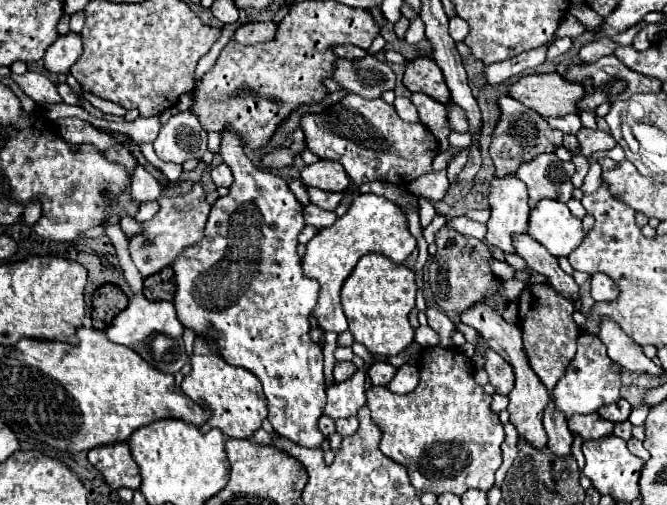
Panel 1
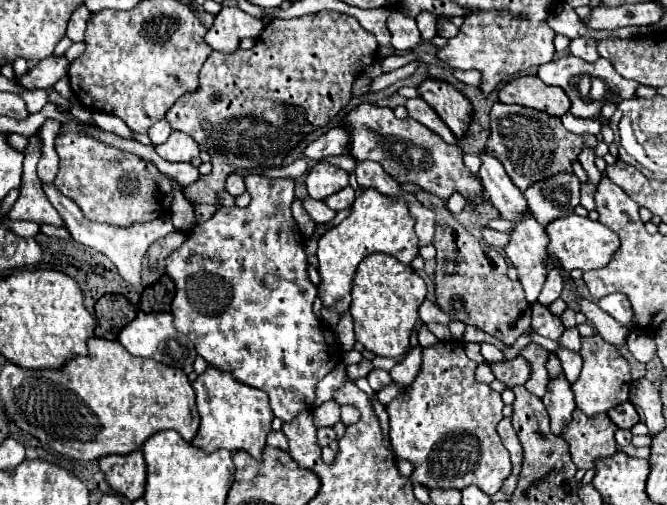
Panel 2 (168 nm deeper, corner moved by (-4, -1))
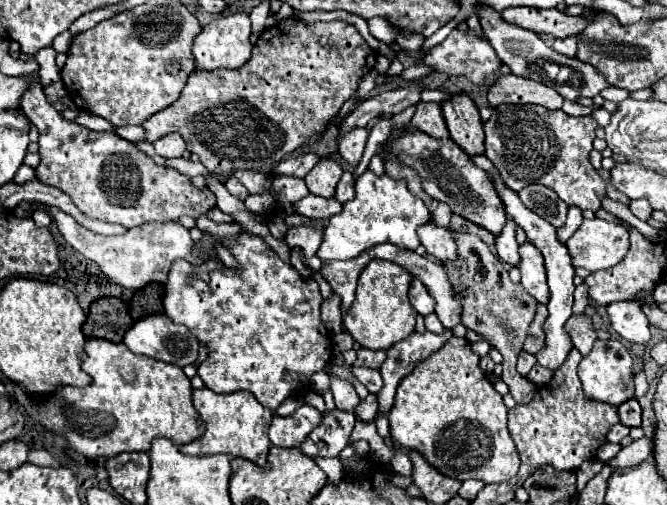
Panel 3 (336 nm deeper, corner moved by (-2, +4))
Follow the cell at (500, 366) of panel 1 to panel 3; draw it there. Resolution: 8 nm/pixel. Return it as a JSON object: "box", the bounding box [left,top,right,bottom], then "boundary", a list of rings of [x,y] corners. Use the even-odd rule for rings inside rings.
{"box":[516,352,536,376],"boundary":[[[520,352],[520,356],[518,356],[518,366],[516,366],[516,368],[518,368],[518,372],[520,372],[522,376],[526,376],[534,364],[536,364],[536,358],[534,358],[532,354]]]}

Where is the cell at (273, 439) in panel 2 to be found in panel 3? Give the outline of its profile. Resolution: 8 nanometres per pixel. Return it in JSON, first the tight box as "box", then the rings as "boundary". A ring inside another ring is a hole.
{"box":[268,404,324,448],"boundary":[[[304,404],[292,416],[286,418],[274,416],[268,436],[274,446],[282,446],[282,448],[300,446],[302,440],[308,436],[308,432],[322,422],[322,418],[324,418],[322,412]]]}

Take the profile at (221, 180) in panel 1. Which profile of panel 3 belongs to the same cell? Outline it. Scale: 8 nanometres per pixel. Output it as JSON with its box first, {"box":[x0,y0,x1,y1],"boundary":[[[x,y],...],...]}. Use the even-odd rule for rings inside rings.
{"box":[226,176,248,200],"boundary":[[[230,176],[228,180],[226,180],[226,188],[228,188],[228,192],[232,194],[232,196],[236,196],[236,198],[240,198],[240,200],[244,200],[246,196],[248,196],[248,190],[240,184],[240,180],[238,178],[234,178],[234,176]]]}

